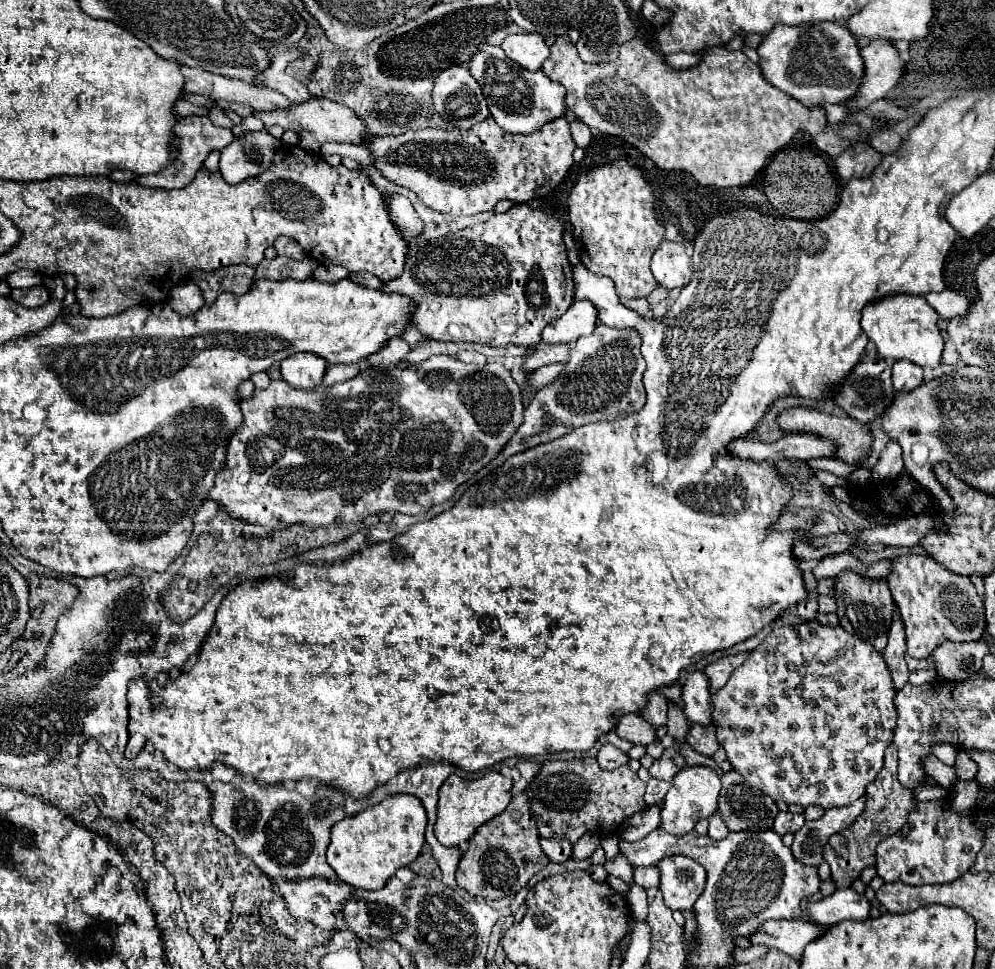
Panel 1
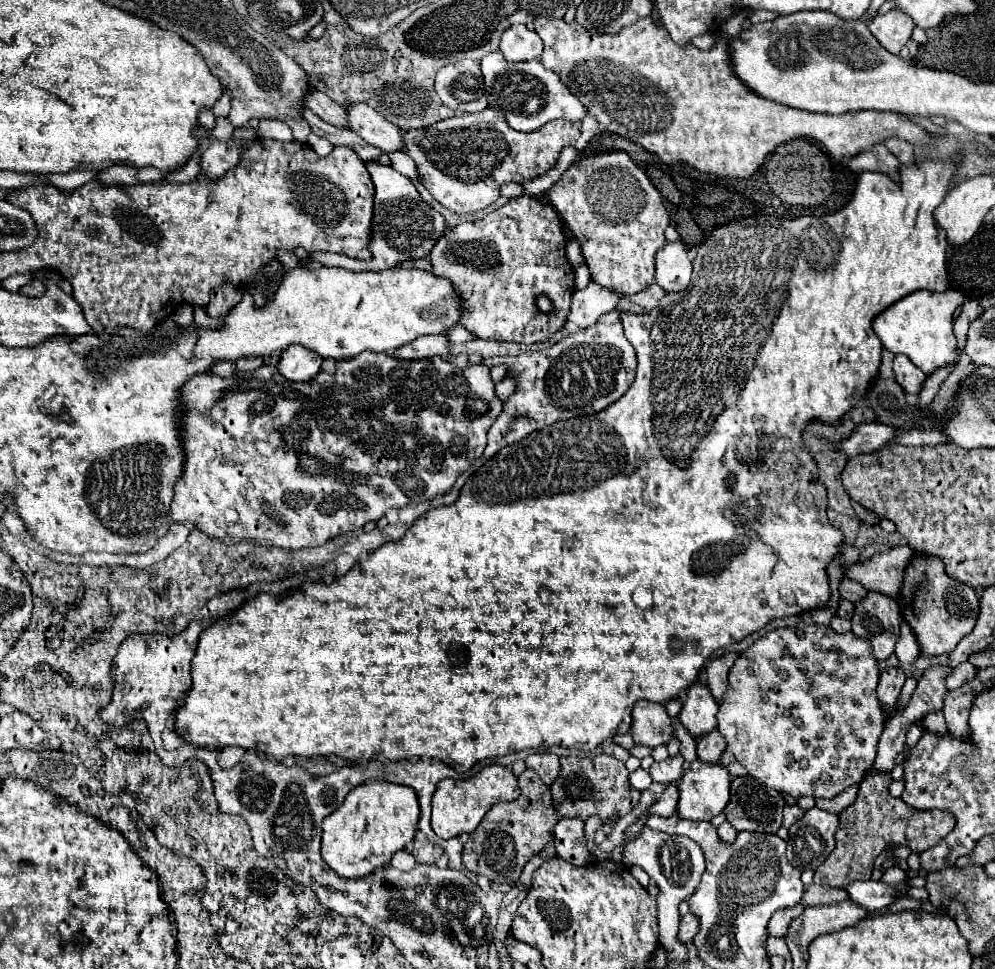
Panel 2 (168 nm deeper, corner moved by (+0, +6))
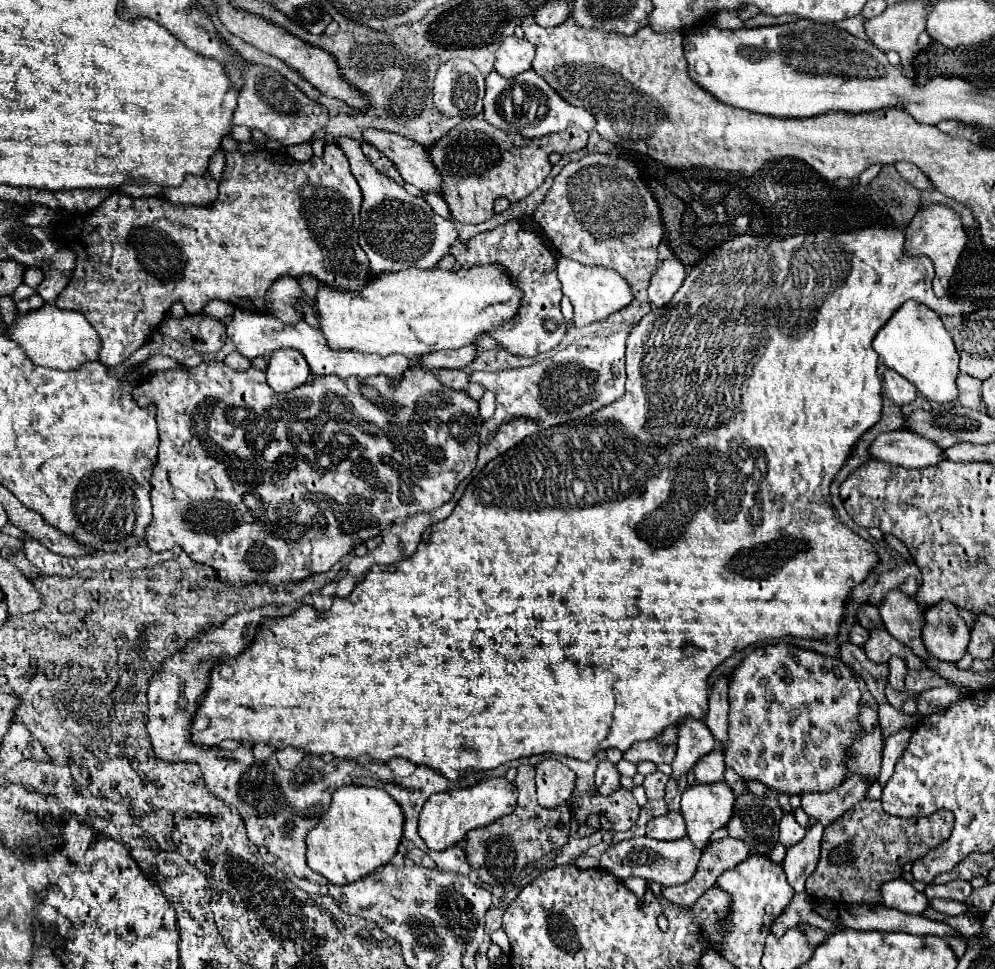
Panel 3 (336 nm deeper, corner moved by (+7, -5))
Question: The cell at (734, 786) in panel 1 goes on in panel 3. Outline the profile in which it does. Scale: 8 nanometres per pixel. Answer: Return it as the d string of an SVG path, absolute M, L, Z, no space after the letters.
M744 792L736 798L734 812L726 824L732 838L742 840L752 848L752 852L770 854L778 842L778 824L782 818L782 808L776 794L754 796Z

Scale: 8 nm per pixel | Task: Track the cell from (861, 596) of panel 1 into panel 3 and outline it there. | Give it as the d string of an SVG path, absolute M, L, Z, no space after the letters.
M876 628L870 632L868 642L864 644L864 652L866 652L868 660L874 664L884 664L884 662L888 662L890 656L900 656L906 660L910 670L926 670L928 668L928 664L924 664L924 660L914 656L886 628Z

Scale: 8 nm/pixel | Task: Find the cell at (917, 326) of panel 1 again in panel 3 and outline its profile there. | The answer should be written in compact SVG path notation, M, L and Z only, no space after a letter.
M908 300L904 302L894 316L878 330L874 338L874 350L882 362L908 378L928 400L946 404L956 402L956 376L958 376L958 352L954 348L952 336L942 324L942 318L932 308Z

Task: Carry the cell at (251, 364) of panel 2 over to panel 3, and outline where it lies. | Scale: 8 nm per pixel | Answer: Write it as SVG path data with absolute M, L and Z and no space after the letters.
M230 352L230 354L224 358L224 364L230 366L232 370L248 370L248 368L250 368L250 360L244 358L240 352Z

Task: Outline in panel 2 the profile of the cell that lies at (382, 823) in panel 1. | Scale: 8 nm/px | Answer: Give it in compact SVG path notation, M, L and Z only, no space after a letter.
M379 779L365 781L355 789L351 789L351 793L347 793L343 805L337 811L333 811L329 817L323 819L323 839L321 839L323 861L343 877L365 877L373 873L373 869L389 865L393 853L405 849L405 845L413 841L417 833L417 823L419 823L419 801L413 789Z

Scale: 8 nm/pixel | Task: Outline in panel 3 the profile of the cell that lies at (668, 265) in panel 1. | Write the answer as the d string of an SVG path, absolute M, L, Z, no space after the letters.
M676 258L664 260L652 276L652 282L648 288L650 302L654 306L668 304L672 300L672 296L678 292L684 278L686 278L686 270L680 260L676 260Z

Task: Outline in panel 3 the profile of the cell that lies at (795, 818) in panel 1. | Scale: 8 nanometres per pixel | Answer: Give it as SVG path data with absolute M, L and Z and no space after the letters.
M788 812L788 814L782 816L782 820L780 820L780 842L784 846L796 844L798 840L804 838L804 834L806 834L806 830L796 822L796 818L794 818L792 812Z

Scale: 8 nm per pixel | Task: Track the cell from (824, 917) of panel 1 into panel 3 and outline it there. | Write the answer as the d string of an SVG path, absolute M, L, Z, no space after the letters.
M902 878L884 882L880 886L882 906L896 908L900 912L908 914L922 914L928 908L928 898L914 890L914 886Z

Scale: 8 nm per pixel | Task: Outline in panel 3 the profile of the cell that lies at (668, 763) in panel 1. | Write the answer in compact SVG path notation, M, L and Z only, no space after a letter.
M654 772L650 776L644 778L644 788L646 788L646 796L648 800L660 800L664 798L664 786L668 782L668 776L664 772Z

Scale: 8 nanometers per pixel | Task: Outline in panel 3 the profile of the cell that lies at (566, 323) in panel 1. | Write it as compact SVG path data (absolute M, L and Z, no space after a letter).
M558 258L558 280L562 282L562 292L570 298L570 302L574 306L572 326L576 326L576 328L588 326L596 320L602 320L606 316L622 310L634 298L626 280L620 274L616 274L614 270L588 268L588 266L582 266L580 262L574 262L568 258Z

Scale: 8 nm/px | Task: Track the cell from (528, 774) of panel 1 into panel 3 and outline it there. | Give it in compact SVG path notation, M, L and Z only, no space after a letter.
M546 758L546 760L540 760L536 764L536 786L538 786L538 804L544 806L544 808L556 808L558 804L566 804L568 796L572 794L574 790L574 782L576 782L576 776L570 768L566 768L562 762L554 760L554 758Z

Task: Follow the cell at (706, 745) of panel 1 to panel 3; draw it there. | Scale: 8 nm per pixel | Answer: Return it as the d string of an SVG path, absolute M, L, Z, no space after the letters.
M714 750L714 752L708 752L708 756L702 756L694 766L694 774L696 774L696 780L702 784L712 784L722 780L722 774L724 774L722 750Z

